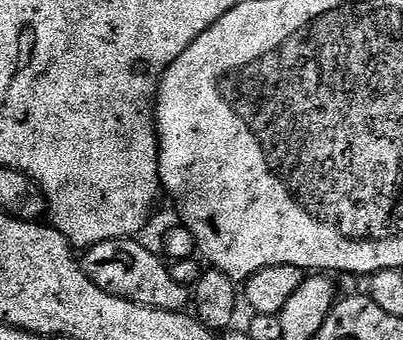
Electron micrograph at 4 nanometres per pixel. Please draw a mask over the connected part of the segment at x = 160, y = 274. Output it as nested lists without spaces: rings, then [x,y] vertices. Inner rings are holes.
[[[133,238],[108,240],[86,248],[81,260],[81,269],[93,279],[95,286],[104,288],[113,296],[168,312],[188,309],[191,304],[190,289],[171,278],[166,261],[160,255],[157,257],[151,249],[144,248],[143,245],[136,244],[137,242]]]

